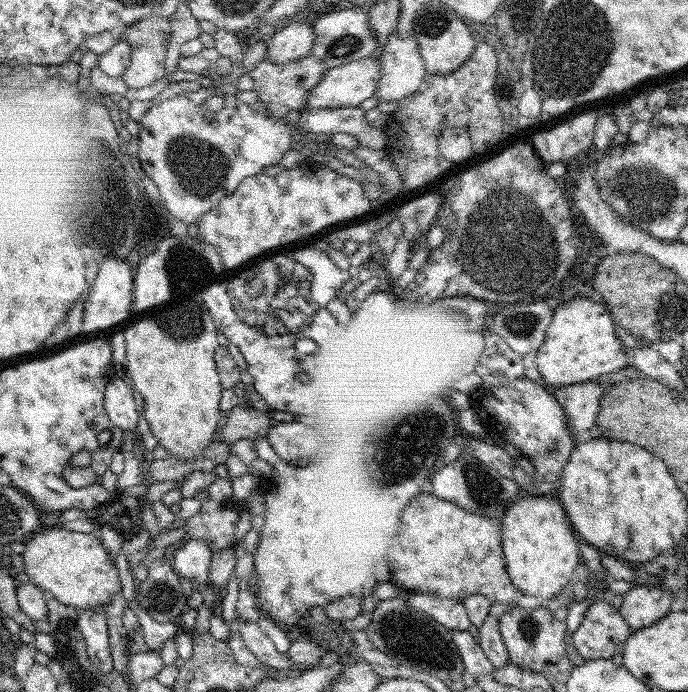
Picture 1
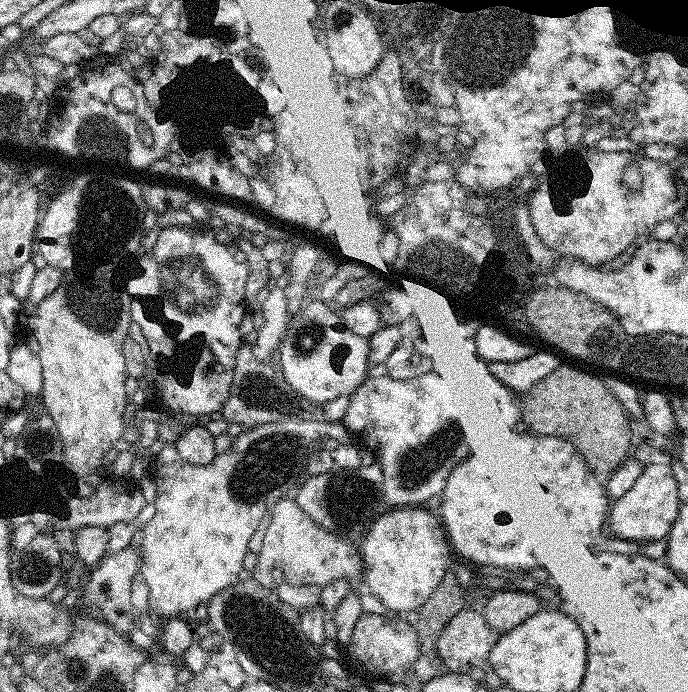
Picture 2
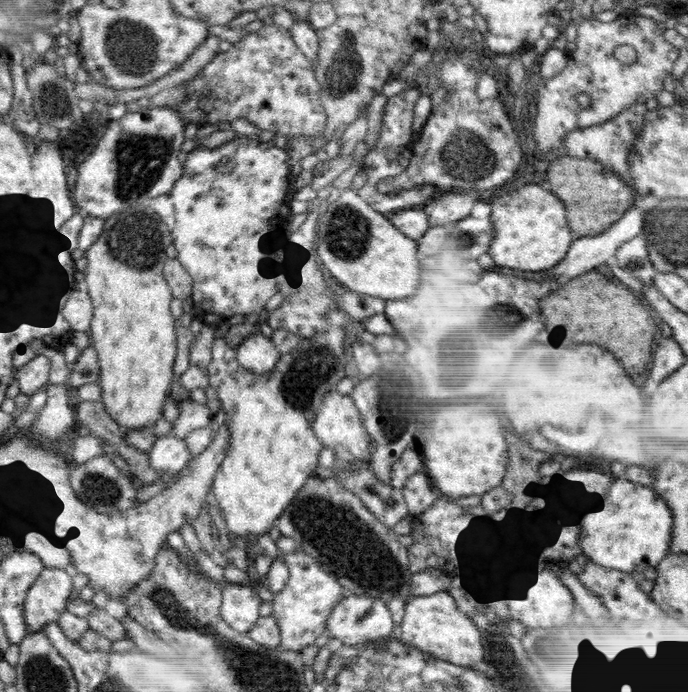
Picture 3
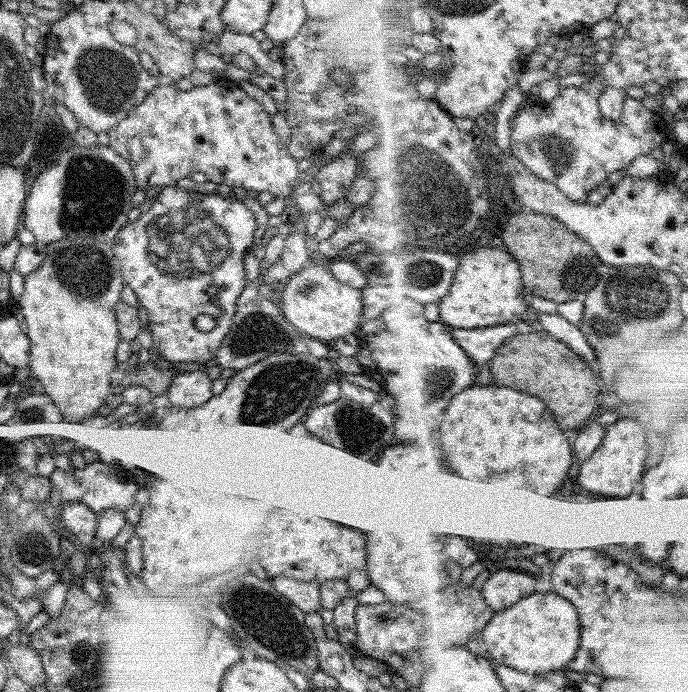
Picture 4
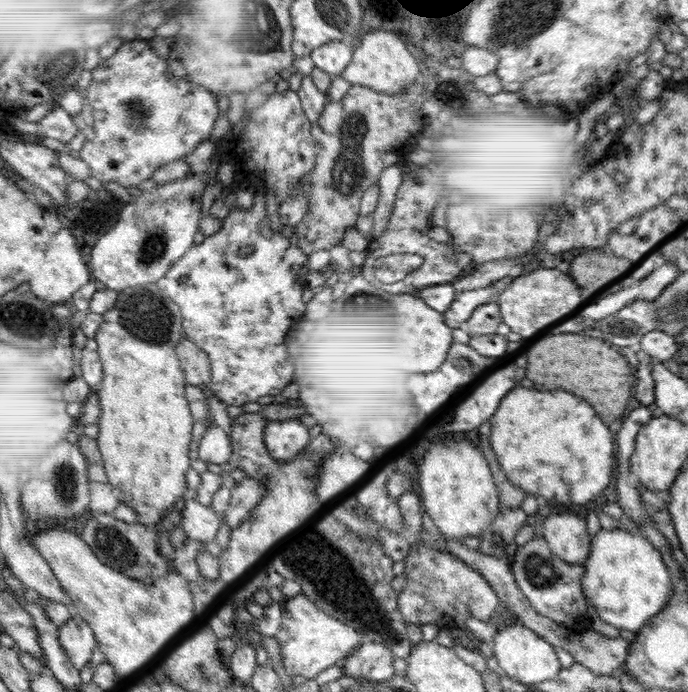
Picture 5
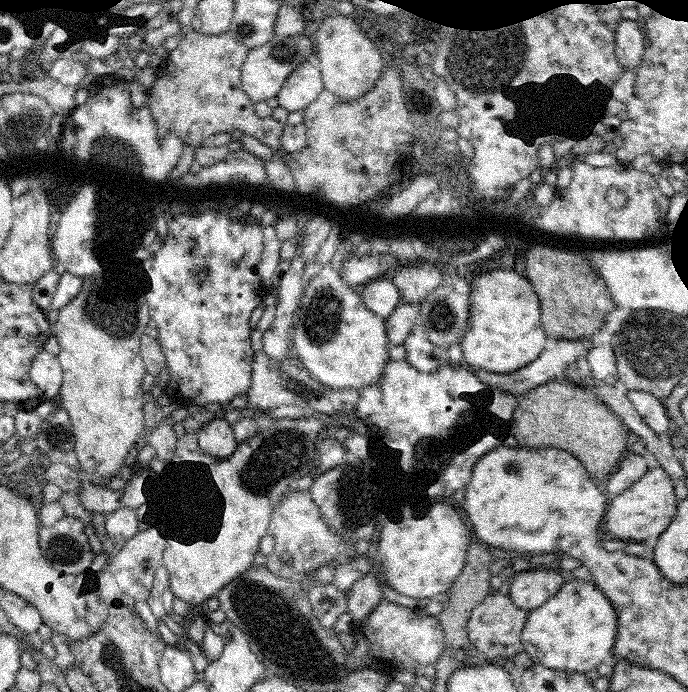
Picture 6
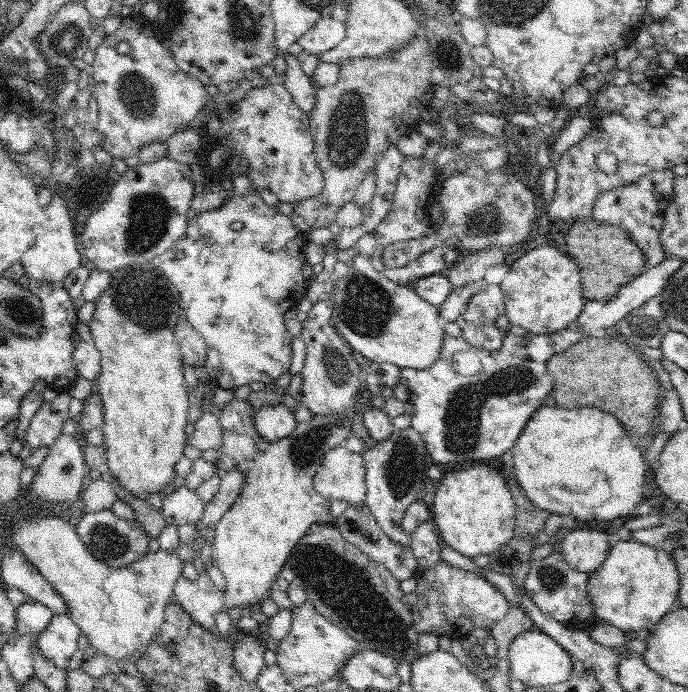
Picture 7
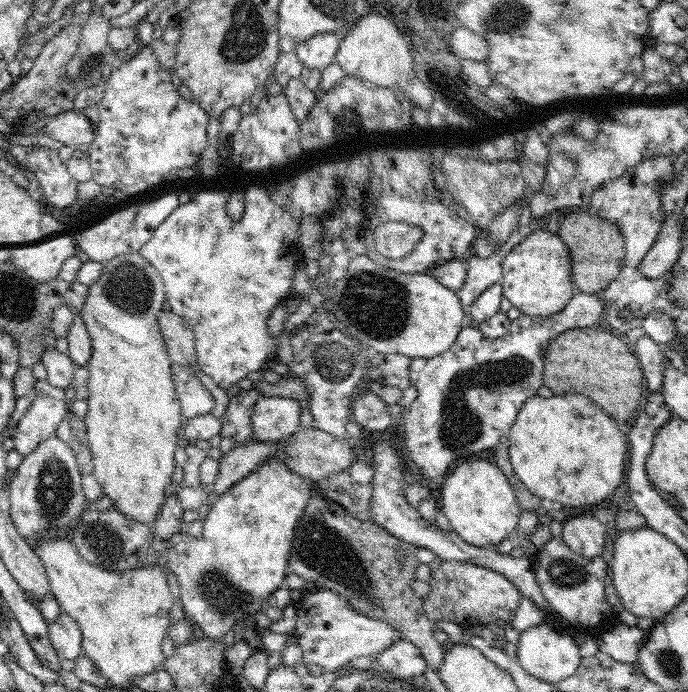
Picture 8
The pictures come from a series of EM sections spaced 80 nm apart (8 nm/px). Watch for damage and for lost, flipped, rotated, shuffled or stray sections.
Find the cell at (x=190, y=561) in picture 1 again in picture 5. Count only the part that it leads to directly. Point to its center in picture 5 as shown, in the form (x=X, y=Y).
(x=200, y=524)

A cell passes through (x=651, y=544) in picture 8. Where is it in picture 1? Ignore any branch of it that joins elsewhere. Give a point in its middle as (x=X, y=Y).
(x=682, y=651)

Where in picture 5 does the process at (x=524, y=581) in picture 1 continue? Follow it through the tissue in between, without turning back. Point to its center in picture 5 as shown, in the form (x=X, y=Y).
(x=456, y=487)

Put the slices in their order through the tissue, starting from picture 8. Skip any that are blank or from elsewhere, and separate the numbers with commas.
8, 5, 7, 3, 6, 2, 4, 1

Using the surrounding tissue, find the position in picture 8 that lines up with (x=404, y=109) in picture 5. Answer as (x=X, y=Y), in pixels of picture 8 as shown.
(x=397, y=94)

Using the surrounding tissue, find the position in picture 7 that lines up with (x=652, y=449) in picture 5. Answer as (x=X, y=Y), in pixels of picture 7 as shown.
(x=679, y=467)

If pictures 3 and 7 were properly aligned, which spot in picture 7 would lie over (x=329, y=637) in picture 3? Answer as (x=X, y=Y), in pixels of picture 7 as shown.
(x=331, y=685)

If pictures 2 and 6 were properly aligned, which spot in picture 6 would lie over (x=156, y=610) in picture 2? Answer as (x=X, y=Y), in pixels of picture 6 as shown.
(x=176, y=593)

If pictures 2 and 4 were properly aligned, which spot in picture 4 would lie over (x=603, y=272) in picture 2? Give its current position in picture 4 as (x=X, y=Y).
(x=580, y=204)

